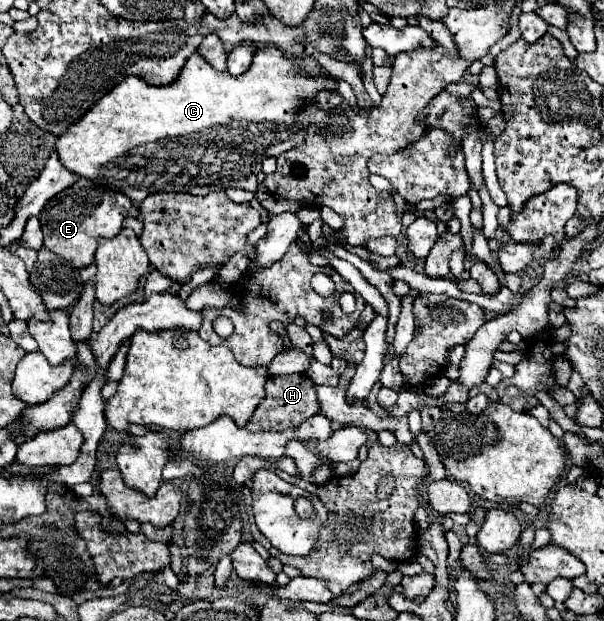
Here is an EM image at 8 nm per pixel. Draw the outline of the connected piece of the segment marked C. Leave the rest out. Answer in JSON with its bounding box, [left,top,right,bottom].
[56,47,338,203]

